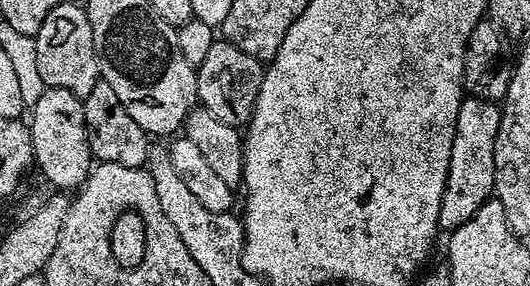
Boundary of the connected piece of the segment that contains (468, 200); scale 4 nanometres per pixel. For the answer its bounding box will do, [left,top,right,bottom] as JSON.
[439,96,503,230]

